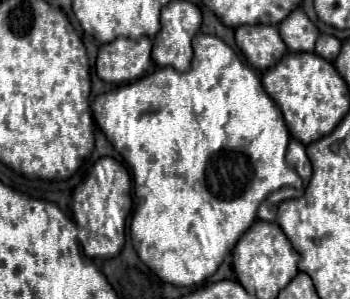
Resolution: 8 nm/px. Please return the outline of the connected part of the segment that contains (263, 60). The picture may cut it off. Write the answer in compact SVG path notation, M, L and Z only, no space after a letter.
M241 25L235 29L235 41L249 65L259 71L275 65L287 51L275 25Z

